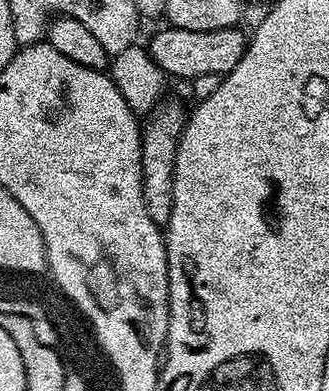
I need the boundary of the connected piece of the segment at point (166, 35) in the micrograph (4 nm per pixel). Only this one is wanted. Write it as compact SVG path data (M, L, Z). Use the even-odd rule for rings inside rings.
M166 26L150 43L147 43L149 55L154 59L166 76L191 81L203 73L215 73L224 77L243 57L247 46L246 32L237 27L215 29L214 31L188 31L178 27Z

